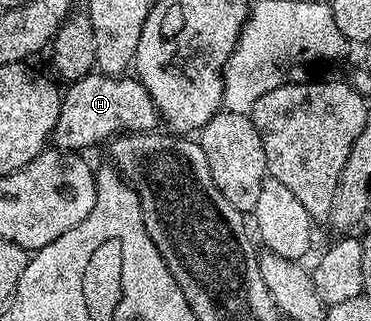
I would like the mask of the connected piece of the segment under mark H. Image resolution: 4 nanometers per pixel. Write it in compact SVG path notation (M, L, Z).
M99 71L87 73L63 90L58 111L58 123L50 141L55 148L85 151L91 145L107 142L121 133L150 133L161 124L146 86L132 75L109 75Z

